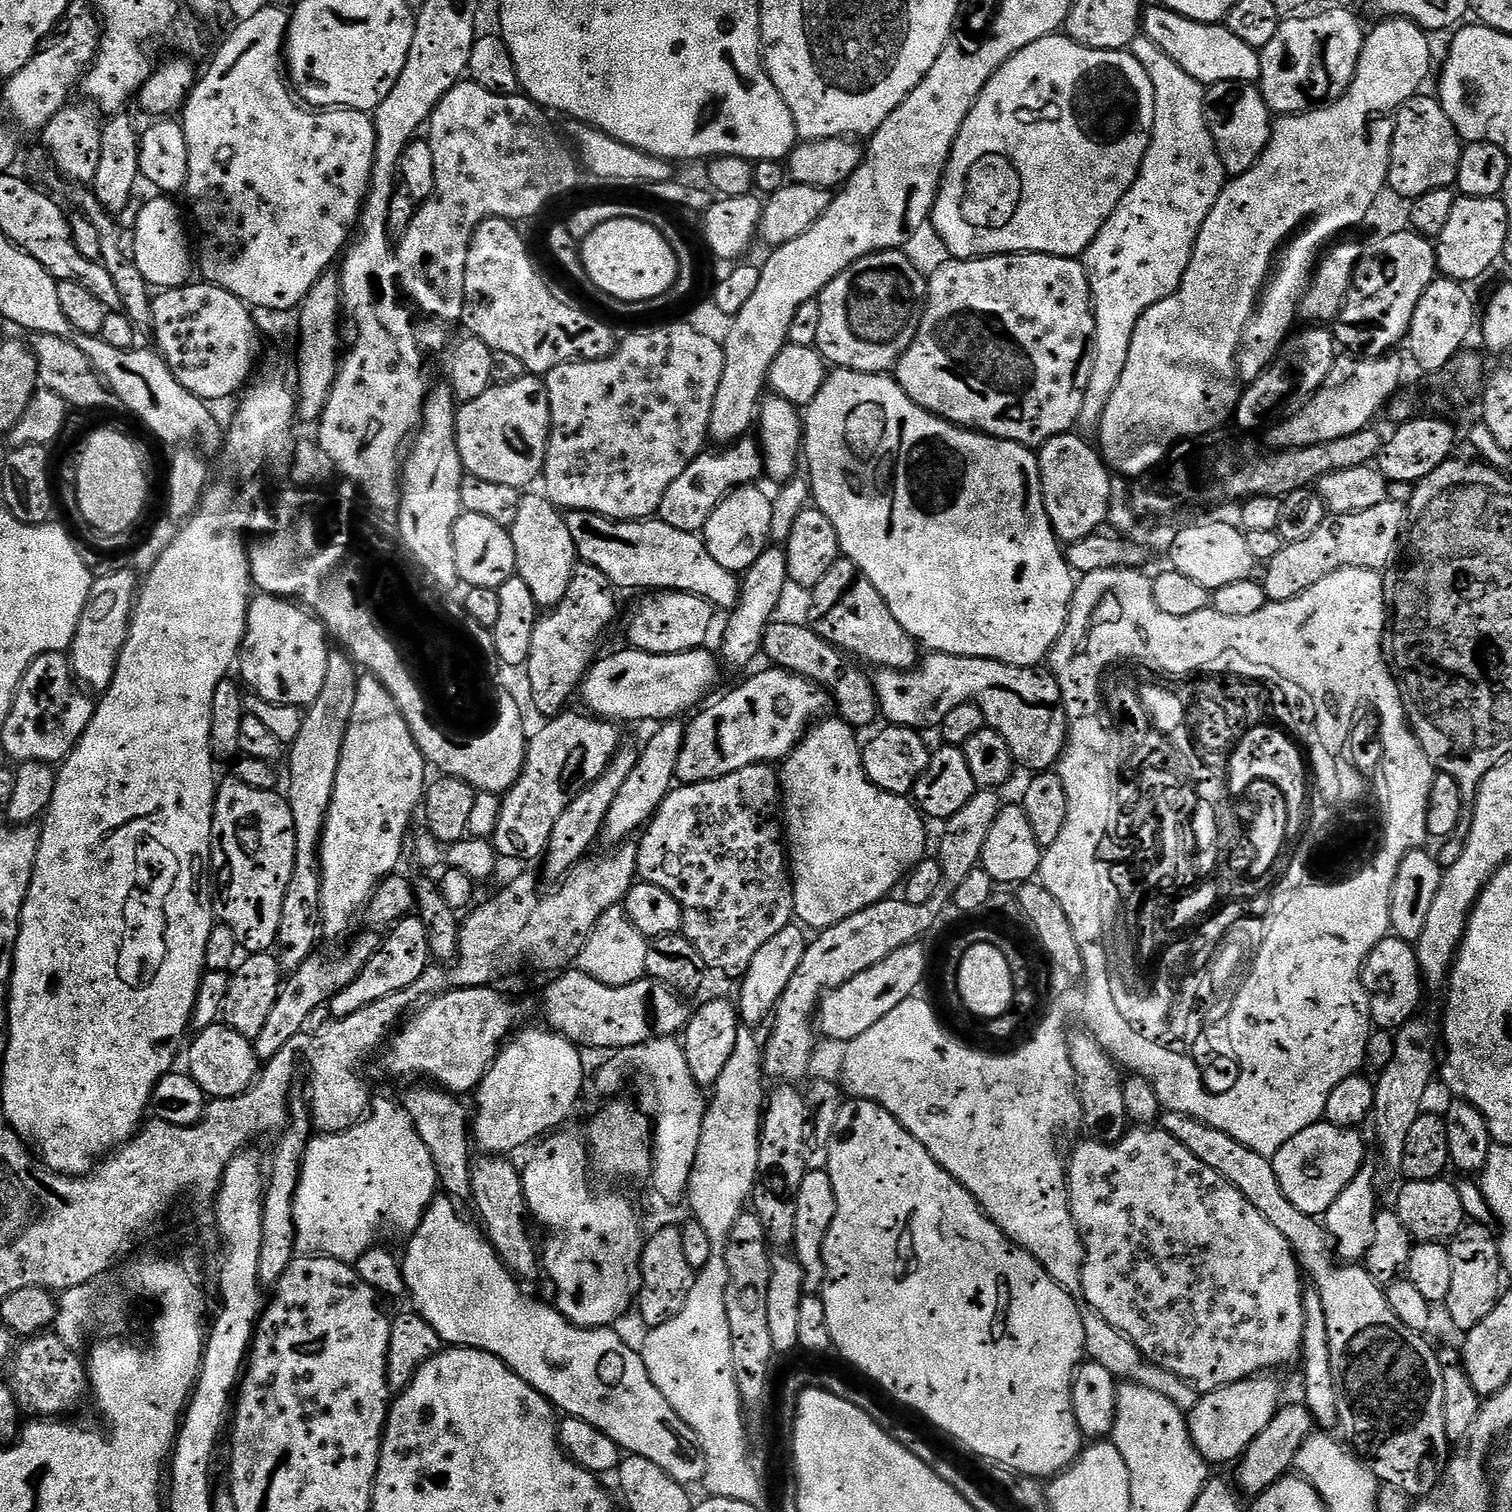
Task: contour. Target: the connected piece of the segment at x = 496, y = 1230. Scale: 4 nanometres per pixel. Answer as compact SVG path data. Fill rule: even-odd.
M480 1154L472 1162L472 1198L476 1212L480 1215L479 1223L500 1255L512 1275L517 1278L532 1276L538 1272L538 1244L532 1241L528 1233L530 1213L524 1197L524 1178L519 1167L511 1164L511 1159L500 1154Z

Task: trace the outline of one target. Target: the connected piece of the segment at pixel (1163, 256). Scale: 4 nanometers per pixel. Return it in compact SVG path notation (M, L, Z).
M1143 34L1136 37L1130 51L1142 62L1154 86L1154 126L1152 141L1132 189L1118 202L1114 214L1106 218L1082 257L1096 319L1090 382L1086 382L1082 410L1076 419L1079 431L1084 434L1102 424L1109 411L1108 404L1113 403L1112 395L1118 382L1122 382L1130 338L1138 318L1150 306L1179 290L1202 222L1206 222L1226 183L1226 173L1204 116L1205 85L1190 78L1174 58L1158 50Z

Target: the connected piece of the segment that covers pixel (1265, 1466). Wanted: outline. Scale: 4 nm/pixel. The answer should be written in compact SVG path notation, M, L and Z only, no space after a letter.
M1285 1403L1270 1422L1270 1426L1266 1426L1266 1430L1262 1430L1262 1434L1258 1434L1258 1438L1254 1438L1254 1442L1250 1442L1250 1446L1235 1465L1235 1468L1237 1467L1236 1480L1234 1479L1235 1487L1245 1497L1248 1495L1248 1498L1255 1498L1265 1492L1271 1484L1289 1475L1290 1469L1295 1465L1296 1455L1302 1442L1306 1442L1306 1438L1313 1431L1312 1415L1308 1413L1308 1409L1304 1407L1303 1403Z

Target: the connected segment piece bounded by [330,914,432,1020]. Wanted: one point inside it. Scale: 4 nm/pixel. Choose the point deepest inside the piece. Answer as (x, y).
(403, 956)

